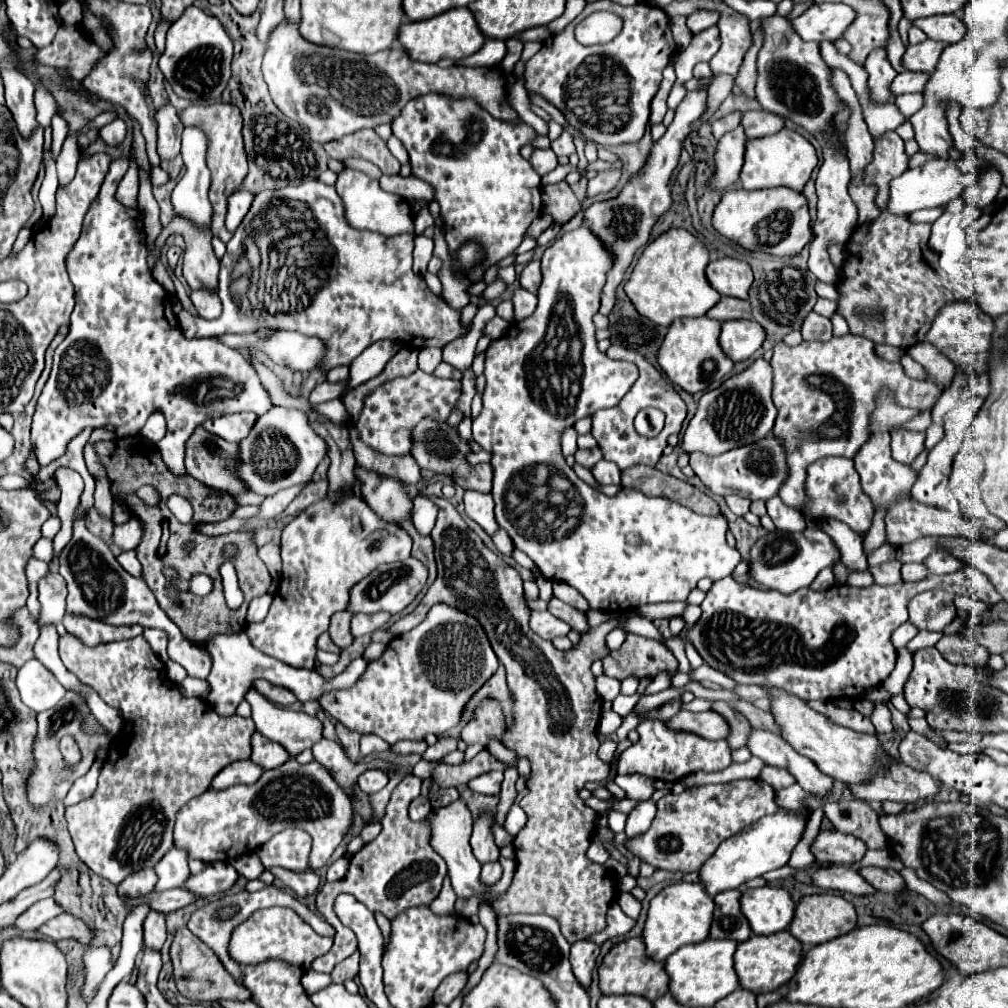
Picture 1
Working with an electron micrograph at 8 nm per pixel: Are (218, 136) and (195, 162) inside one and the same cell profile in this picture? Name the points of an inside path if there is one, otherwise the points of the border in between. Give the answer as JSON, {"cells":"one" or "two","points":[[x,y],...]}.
{"cells":"two","points":[[184,127],[202,129],[208,139],[206,164],[211,176],[210,192],[208,192],[208,198],[210,198],[212,205],[210,228]]}

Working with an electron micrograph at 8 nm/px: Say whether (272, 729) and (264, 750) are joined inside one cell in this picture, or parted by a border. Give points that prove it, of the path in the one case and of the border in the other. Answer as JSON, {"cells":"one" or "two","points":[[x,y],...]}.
{"cells":"two","points":[[256,730],[259,730],[265,737],[267,737],[268,740],[276,741],[276,744],[282,745],[282,748],[285,748],[289,752],[290,758]]}

